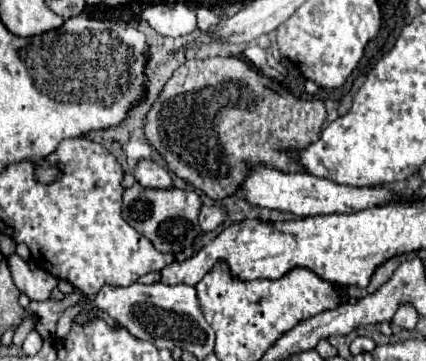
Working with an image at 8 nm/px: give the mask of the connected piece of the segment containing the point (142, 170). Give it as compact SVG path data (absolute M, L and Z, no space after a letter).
M140 160L134 170L134 176L146 188L160 188L160 190L174 188L170 172L152 160Z

